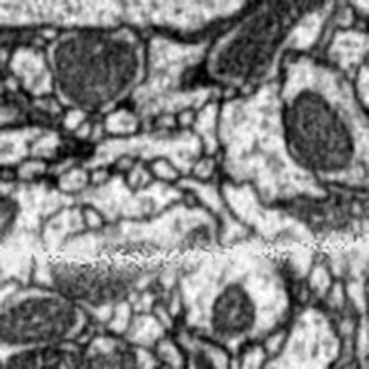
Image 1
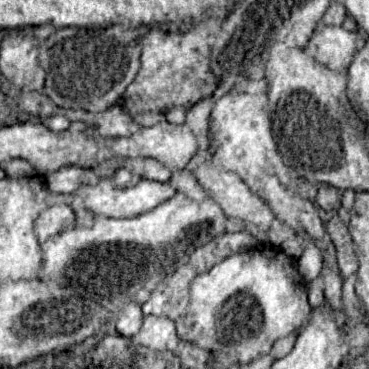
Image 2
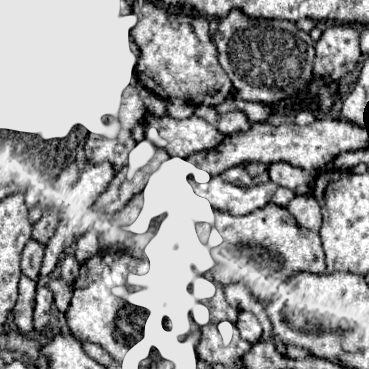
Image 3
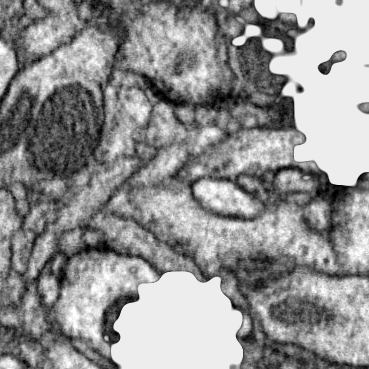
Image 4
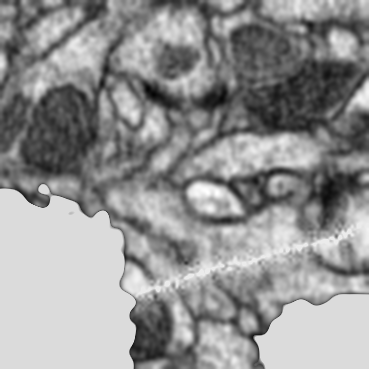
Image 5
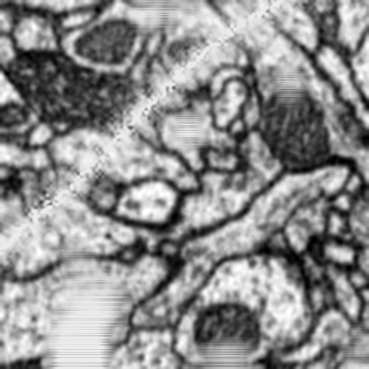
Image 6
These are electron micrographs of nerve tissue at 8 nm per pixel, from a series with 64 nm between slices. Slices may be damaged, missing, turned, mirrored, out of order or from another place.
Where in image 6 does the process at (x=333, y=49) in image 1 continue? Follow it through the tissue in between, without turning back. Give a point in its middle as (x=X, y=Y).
(x=297, y=24)

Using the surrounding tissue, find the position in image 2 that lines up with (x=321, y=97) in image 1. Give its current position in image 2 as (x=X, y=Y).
(x=311, y=97)

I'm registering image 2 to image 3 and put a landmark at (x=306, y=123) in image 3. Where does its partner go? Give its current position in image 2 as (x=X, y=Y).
(x=52, y=128)

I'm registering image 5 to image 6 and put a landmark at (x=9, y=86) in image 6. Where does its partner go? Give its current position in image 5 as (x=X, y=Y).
(x=358, y=93)

